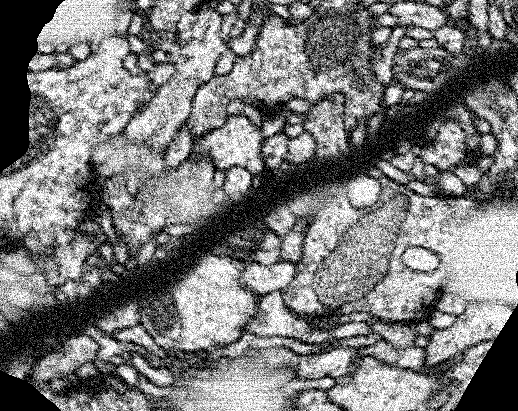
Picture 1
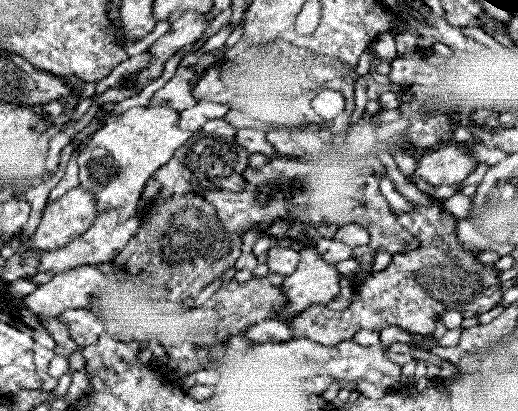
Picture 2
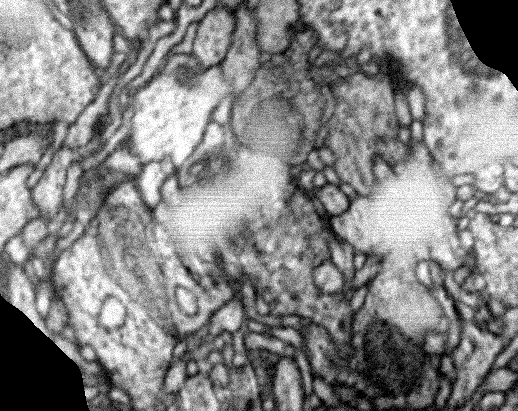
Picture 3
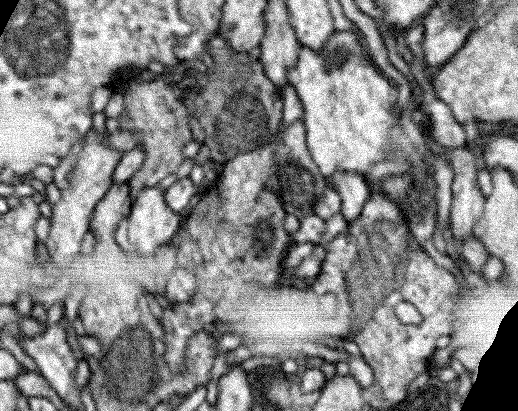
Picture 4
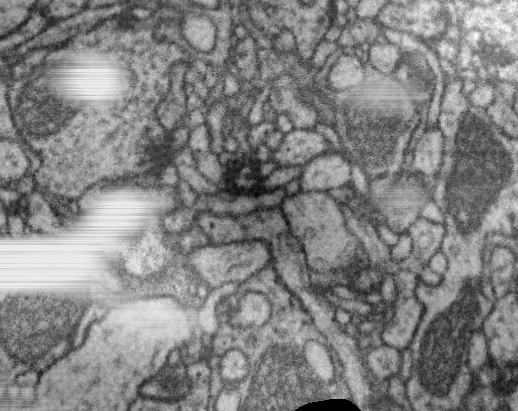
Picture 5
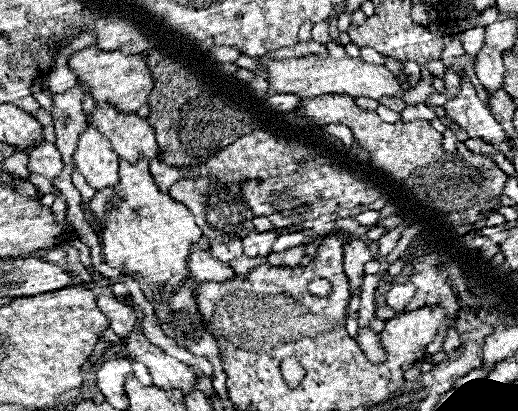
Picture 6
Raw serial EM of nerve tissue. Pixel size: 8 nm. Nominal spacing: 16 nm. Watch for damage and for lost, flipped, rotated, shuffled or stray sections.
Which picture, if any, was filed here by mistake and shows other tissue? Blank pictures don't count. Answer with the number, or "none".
5

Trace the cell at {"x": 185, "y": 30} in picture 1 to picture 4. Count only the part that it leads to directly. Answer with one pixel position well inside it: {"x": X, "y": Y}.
{"x": 42, "y": 226}

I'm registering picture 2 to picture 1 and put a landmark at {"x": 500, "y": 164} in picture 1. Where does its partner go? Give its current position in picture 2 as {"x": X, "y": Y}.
{"x": 434, "y": 32}

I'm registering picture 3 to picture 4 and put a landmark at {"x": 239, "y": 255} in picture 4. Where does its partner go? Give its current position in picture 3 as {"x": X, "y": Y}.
{"x": 260, "y": 249}

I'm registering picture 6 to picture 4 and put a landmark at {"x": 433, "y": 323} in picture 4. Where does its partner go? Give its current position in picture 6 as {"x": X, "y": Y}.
{"x": 290, "y": 401}

